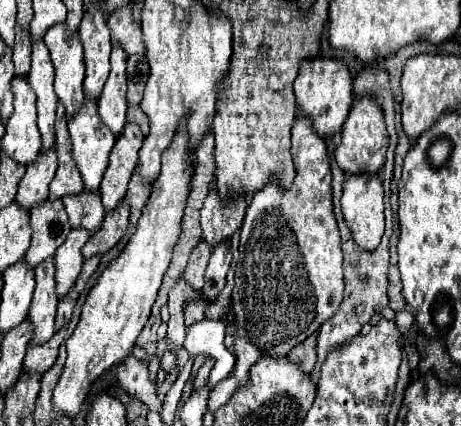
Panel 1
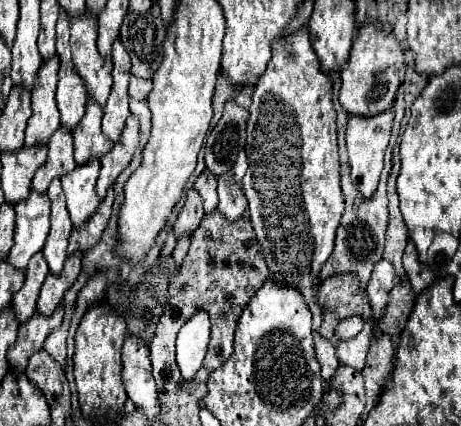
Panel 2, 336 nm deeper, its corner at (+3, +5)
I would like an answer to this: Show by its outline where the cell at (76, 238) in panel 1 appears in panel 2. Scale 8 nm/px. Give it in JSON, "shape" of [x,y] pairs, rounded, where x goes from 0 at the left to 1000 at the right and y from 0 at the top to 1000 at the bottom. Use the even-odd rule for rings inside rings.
{"shape":[[[197,369],[184,387],[167,387],[154,406],[132,415],[132,434],[145,458],[145,491],[163,533],[176,528],[171,519],[184,519],[184,509],[193,509],[193,500],[202,500],[219,472],[206,448],[210,411],[215,378],[210,369]]]}

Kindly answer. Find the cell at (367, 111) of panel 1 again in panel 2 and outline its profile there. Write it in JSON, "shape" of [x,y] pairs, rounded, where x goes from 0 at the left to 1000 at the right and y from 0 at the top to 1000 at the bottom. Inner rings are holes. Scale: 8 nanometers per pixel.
{"shape":[[[787,54],[774,68],[757,138],[748,148],[748,162],[740,167],[735,237],[744,256],[761,270],[805,275],[852,251],[857,218],[870,200],[866,185],[870,157],[879,157],[879,110],[870,110],[852,68],[826,54]]]}

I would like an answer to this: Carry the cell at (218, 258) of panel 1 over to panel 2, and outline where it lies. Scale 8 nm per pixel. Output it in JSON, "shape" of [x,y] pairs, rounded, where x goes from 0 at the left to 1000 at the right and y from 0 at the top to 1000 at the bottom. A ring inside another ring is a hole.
{"shape":[[[492,401],[475,415],[475,486],[479,500],[488,500],[488,509],[497,509],[497,519],[505,519],[505,509],[523,509],[523,500],[536,495],[536,462],[527,453],[527,434],[510,425],[510,406]]]}

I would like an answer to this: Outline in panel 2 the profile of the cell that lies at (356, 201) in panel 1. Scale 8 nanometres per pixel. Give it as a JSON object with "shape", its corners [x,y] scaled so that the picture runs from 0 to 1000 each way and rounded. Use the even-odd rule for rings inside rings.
{"shape":[[[839,256],[809,275],[774,275],[761,270],[753,284],[753,354],[761,383],[761,425],[787,453],[787,462],[805,462],[818,444],[822,411],[831,401],[831,364],[852,303],[852,256]]]}

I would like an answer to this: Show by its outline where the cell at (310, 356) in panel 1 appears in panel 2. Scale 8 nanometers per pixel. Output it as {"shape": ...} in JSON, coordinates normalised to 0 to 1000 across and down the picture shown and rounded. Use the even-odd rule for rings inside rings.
{"shape":[[[731,641],[705,655],[692,674],[692,711],[705,735],[692,786],[714,800],[727,800],[727,768],[740,749],[783,744],[787,754],[800,754],[809,744],[800,697],[783,683],[783,664],[766,641]]]}

